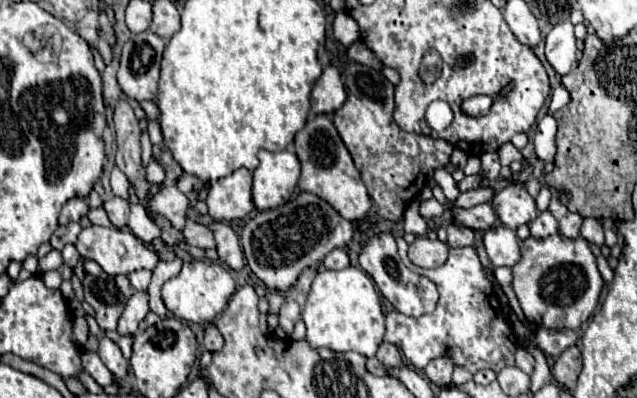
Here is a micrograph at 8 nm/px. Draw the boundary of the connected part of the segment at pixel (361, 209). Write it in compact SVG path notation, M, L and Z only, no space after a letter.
M310 114L306 126L296 134L294 148L302 164L302 174L298 180L300 190L326 198L326 202L330 202L330 206L334 206L334 210L338 210L338 214L342 214L346 220L358 220L370 212L372 198L366 192L352 156L348 154L342 138L334 130L334 124L326 114Z

